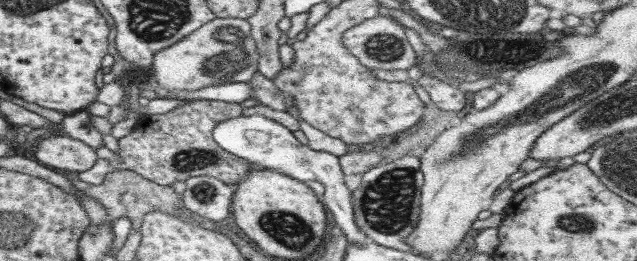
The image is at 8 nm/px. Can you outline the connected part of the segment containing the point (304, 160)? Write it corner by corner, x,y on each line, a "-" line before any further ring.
263,115
237,116
225,121
221,120
212,133
213,139
225,151
246,159
258,167
279,171
300,182
322,183
326,197
323,205
333,213
333,221
345,233
348,243
365,245
369,241
367,234
359,229
355,222
352,192
345,185
345,175
339,165
339,157
327,151
315,151
302,144
287,127

